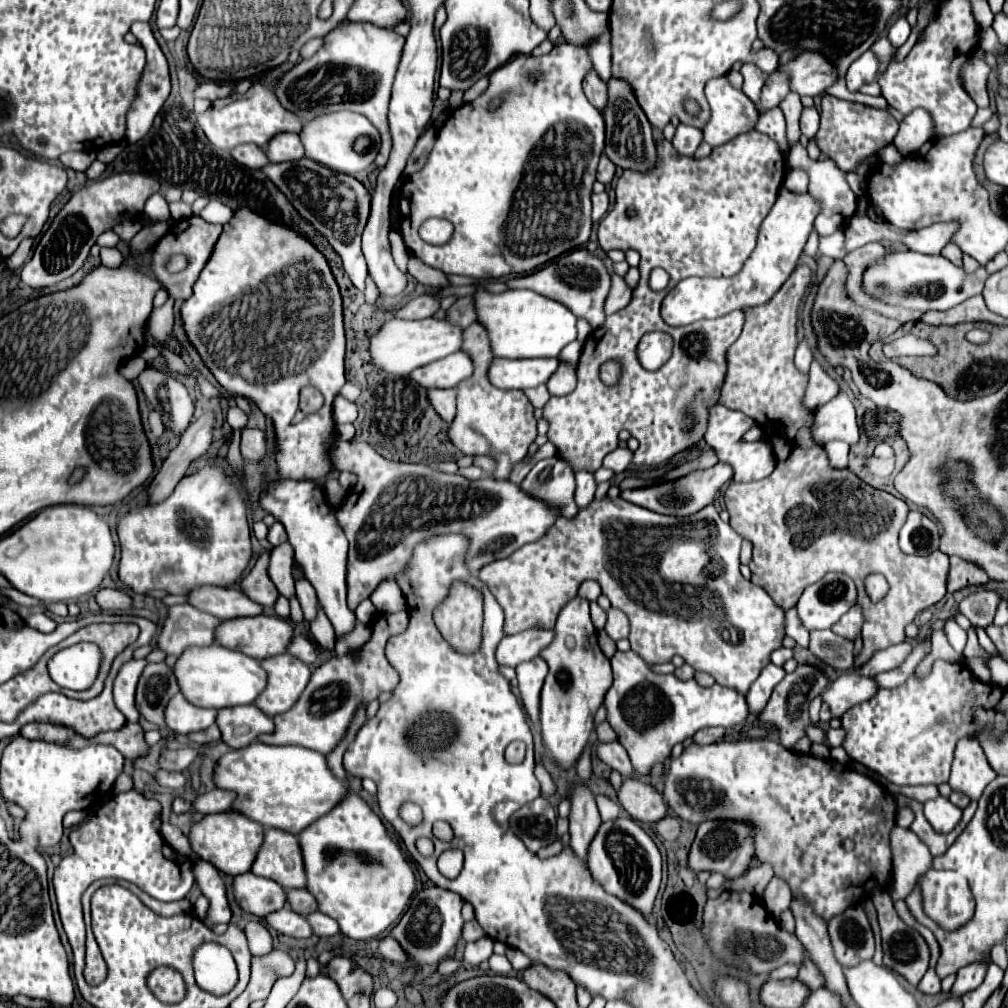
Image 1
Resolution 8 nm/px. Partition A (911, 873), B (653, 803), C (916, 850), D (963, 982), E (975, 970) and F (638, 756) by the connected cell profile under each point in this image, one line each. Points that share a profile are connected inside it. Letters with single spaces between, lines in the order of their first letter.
A C
B
D E
F

